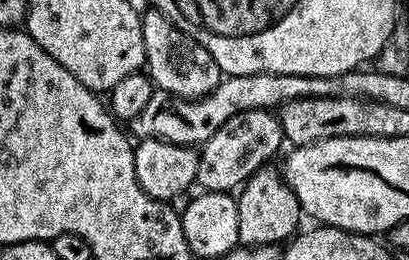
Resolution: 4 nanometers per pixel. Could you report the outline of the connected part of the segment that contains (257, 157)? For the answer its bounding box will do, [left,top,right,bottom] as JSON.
[197,109,284,193]

